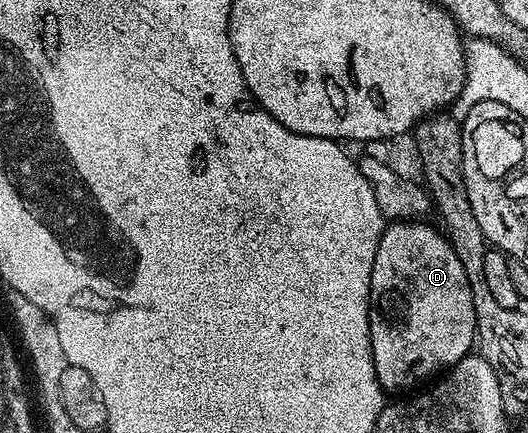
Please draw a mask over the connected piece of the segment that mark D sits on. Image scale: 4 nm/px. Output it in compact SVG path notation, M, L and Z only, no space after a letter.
M427 221L388 222L377 245L377 257L373 257L369 333L377 381L387 393L403 391L406 387L418 388L422 379L430 380L472 354L477 343L469 277L465 277L465 269L457 261L450 239L436 227L430 227Z

